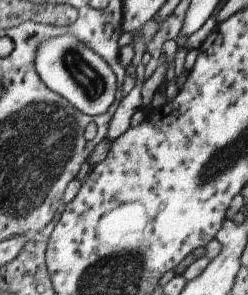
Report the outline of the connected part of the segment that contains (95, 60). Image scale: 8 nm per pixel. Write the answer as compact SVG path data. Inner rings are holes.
M71 33L43 41L35 51L35 69L49 90L61 95L87 116L97 117L107 113L116 101L115 73L89 45Z

